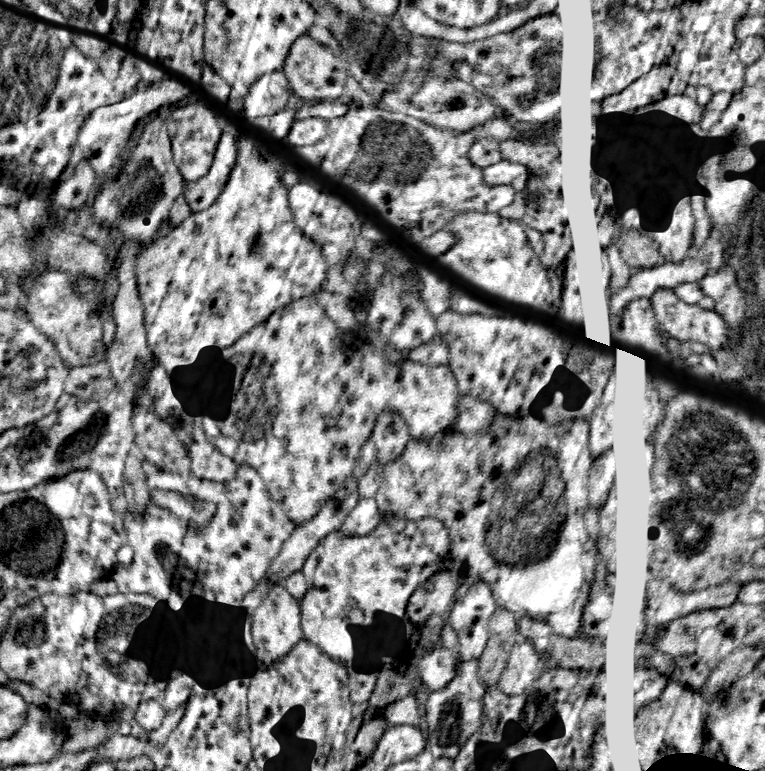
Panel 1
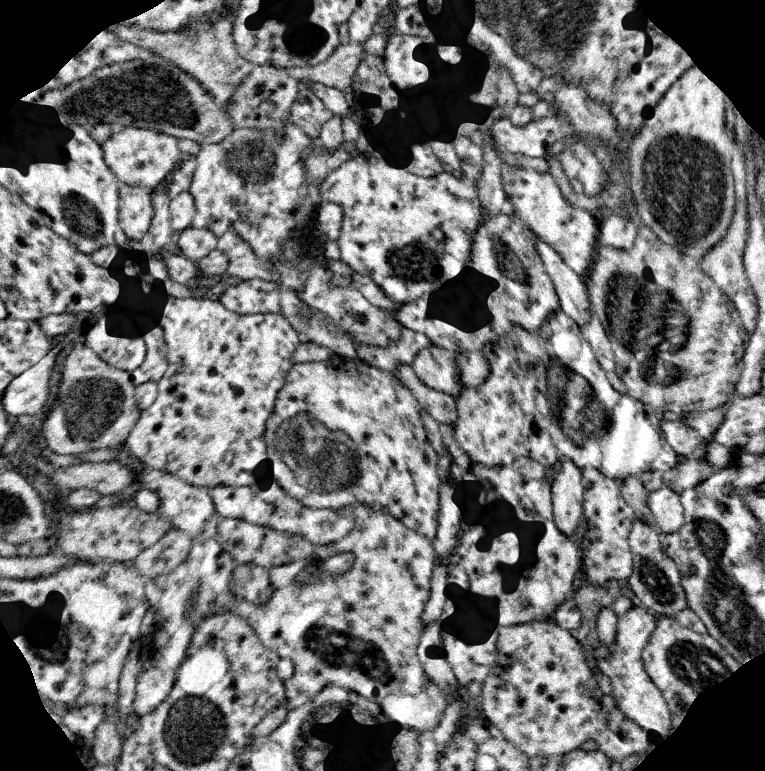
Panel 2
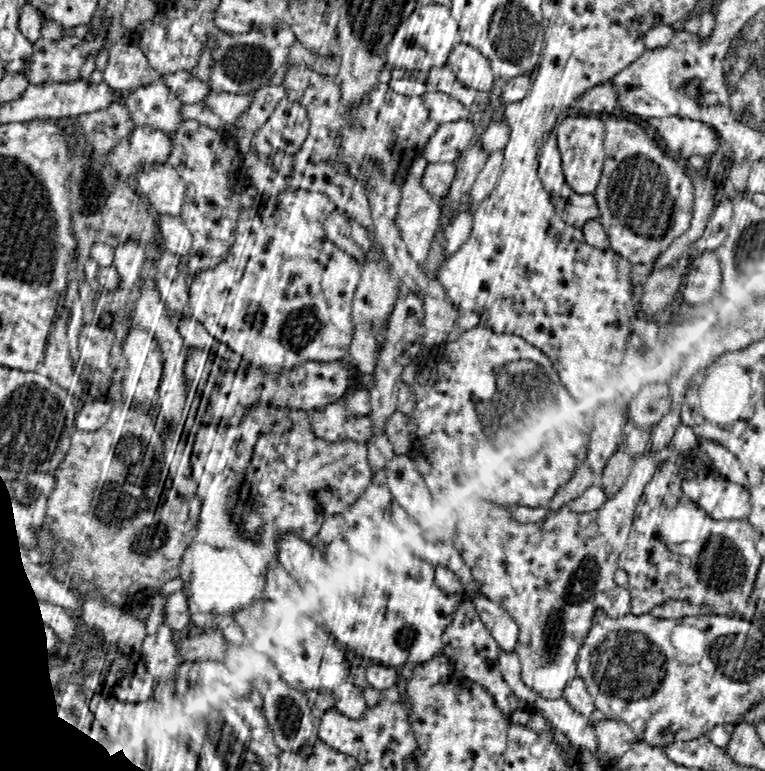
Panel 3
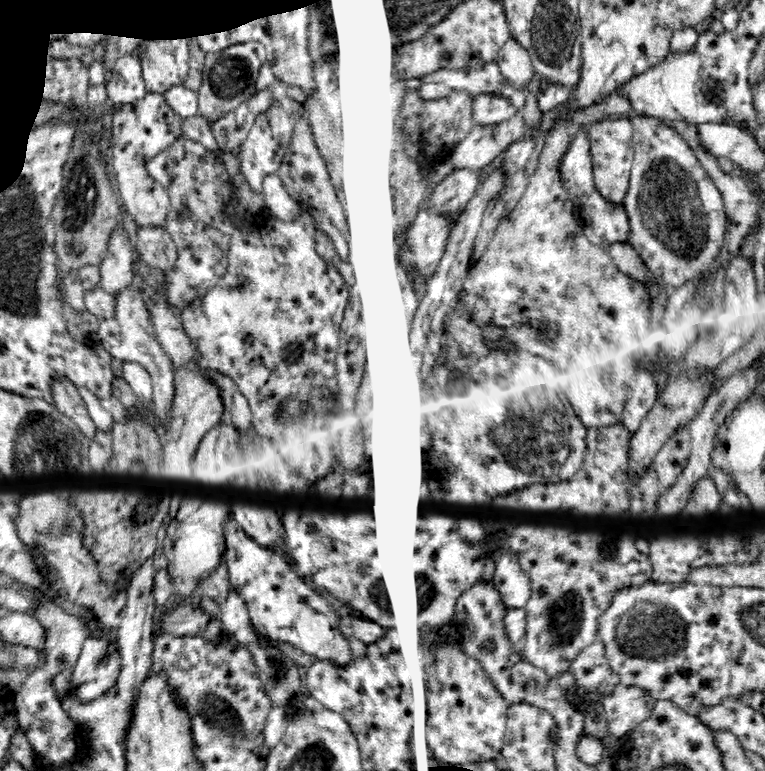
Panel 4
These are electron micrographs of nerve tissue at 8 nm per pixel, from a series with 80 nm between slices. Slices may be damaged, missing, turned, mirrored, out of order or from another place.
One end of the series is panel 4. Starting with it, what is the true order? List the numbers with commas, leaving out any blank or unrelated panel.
4, 3, 2, 1

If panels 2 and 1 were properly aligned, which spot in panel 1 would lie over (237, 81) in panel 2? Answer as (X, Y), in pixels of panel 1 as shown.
(441, 91)

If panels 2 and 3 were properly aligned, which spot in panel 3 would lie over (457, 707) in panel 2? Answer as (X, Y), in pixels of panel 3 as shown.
(520, 688)

